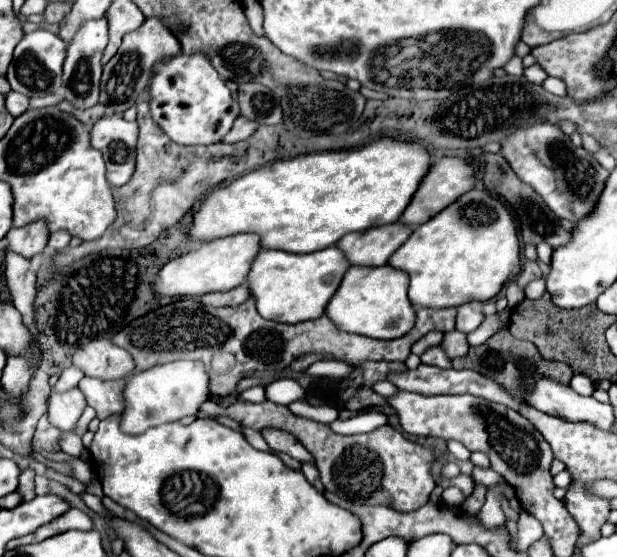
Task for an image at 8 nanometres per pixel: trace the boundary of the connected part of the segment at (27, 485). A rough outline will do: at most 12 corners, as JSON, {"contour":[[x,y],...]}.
{"contour":[[33,468],[23,470],[19,488],[23,500],[31,500],[33,494]]}

